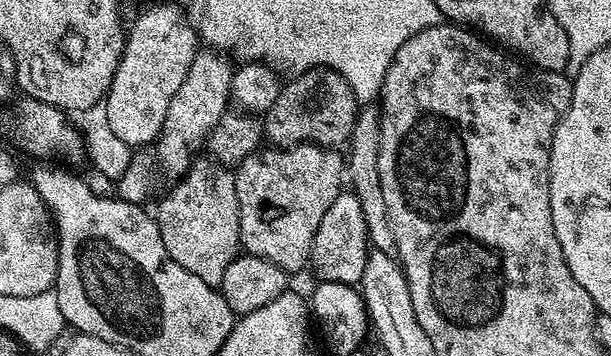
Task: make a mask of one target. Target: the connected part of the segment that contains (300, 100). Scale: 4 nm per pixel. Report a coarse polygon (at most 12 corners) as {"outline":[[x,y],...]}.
{"outline":[[334,68],[282,87],[263,115],[278,148],[348,142],[359,111]]}

